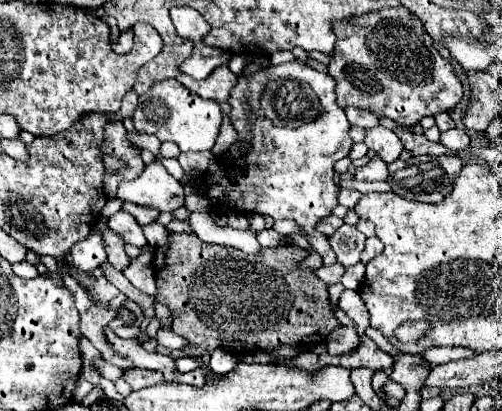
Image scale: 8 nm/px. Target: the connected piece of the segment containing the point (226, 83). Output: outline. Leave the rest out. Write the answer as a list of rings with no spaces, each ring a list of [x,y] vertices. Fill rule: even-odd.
[[[222,65],[218,69],[214,69],[206,79],[196,81],[192,77],[186,75],[178,75],[176,77],[184,87],[188,87],[190,91],[194,91],[196,95],[204,97],[204,99],[216,99],[218,103],[228,103],[232,89],[238,83],[238,75],[234,75],[228,65]]]

